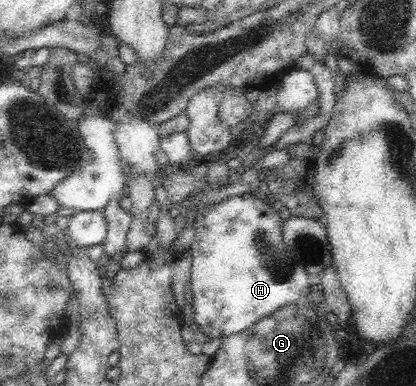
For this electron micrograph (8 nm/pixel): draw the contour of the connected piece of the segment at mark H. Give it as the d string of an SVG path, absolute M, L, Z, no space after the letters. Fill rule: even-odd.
M251 190L242 195L230 196L227 199L218 203L211 203L199 209L195 214L194 221L194 238L190 245L192 255L192 266L190 269L190 283L193 296L193 319L197 323L196 330L203 332L207 337L226 338L234 333L245 331L251 328L253 323L263 320L264 317L271 316L274 311L283 306L295 303L303 295L307 295L311 291L311 284L307 273L307 268L303 265L296 265L291 259L291 254L285 248L285 234L283 234L284 220L279 216L279 209L274 206L274 203L262 198L257 192Z

